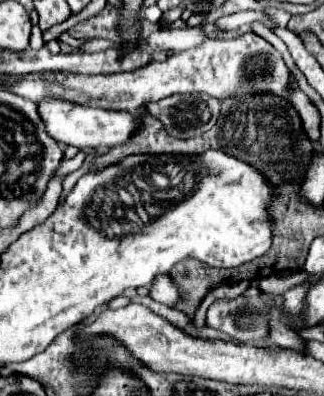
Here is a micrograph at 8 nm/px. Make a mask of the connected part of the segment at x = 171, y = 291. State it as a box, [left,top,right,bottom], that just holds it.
[151,276,183,306]

